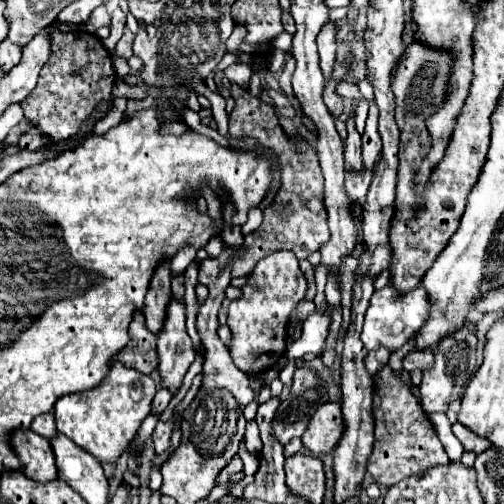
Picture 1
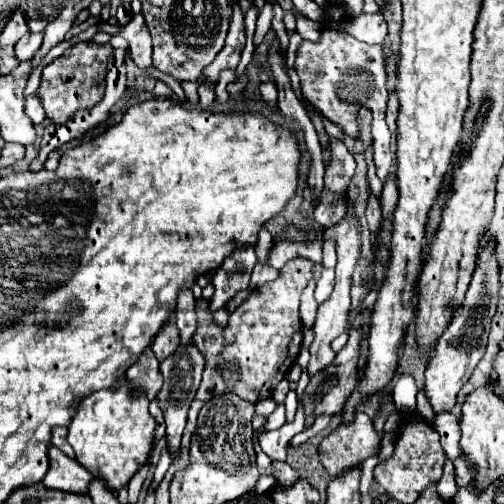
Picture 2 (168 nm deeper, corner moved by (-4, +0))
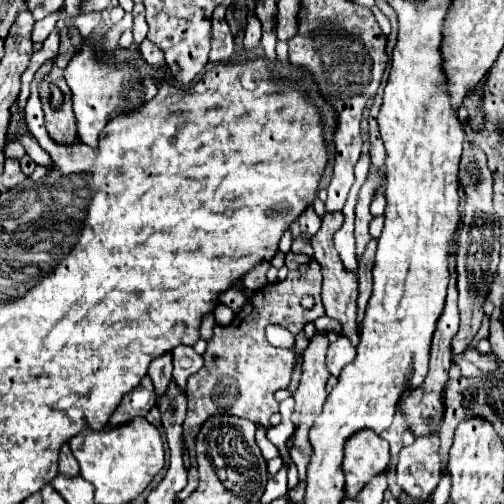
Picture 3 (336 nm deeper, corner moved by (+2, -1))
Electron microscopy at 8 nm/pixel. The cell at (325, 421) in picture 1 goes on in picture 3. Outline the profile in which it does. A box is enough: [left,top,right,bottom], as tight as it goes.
[342,429,390,497]

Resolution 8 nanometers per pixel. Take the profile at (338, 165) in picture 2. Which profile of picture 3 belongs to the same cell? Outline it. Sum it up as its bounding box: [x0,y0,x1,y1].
[312,211,360,347]

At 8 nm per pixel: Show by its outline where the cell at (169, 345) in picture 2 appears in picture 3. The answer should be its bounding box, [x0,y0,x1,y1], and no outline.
[148,353,172,391]

